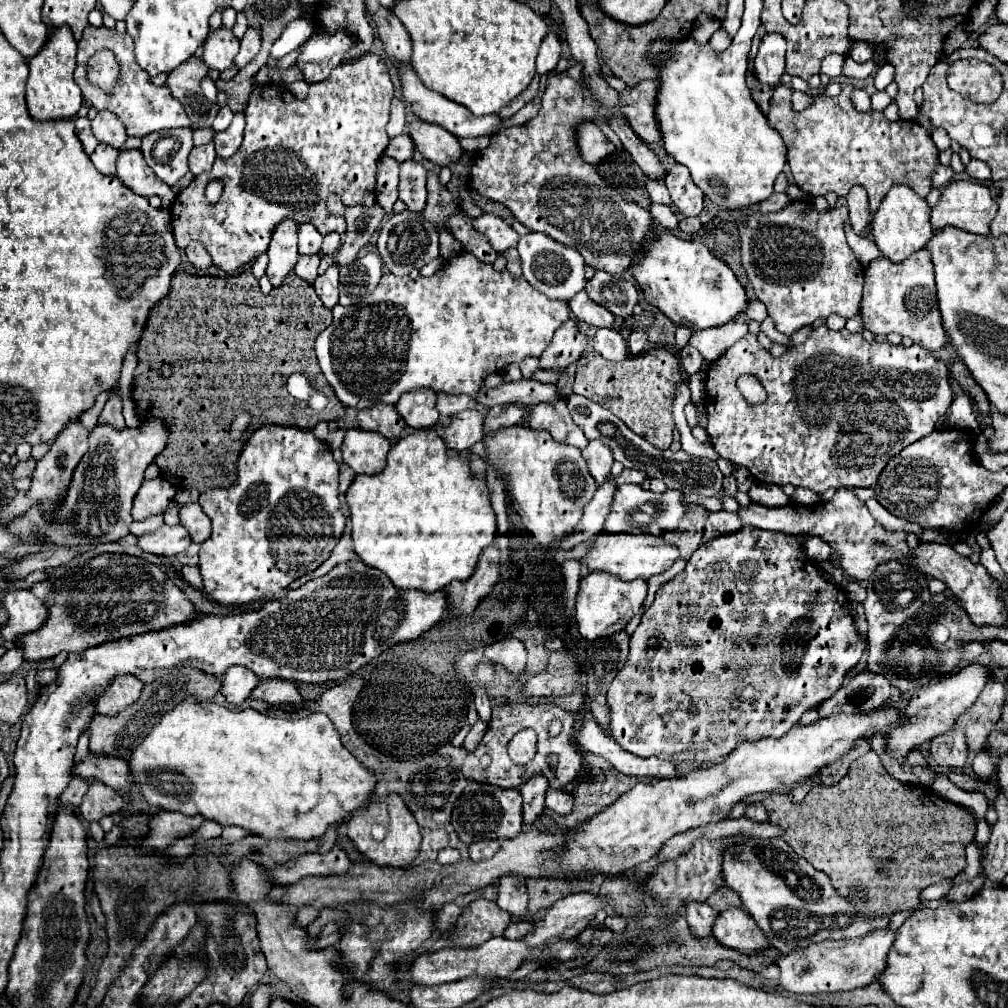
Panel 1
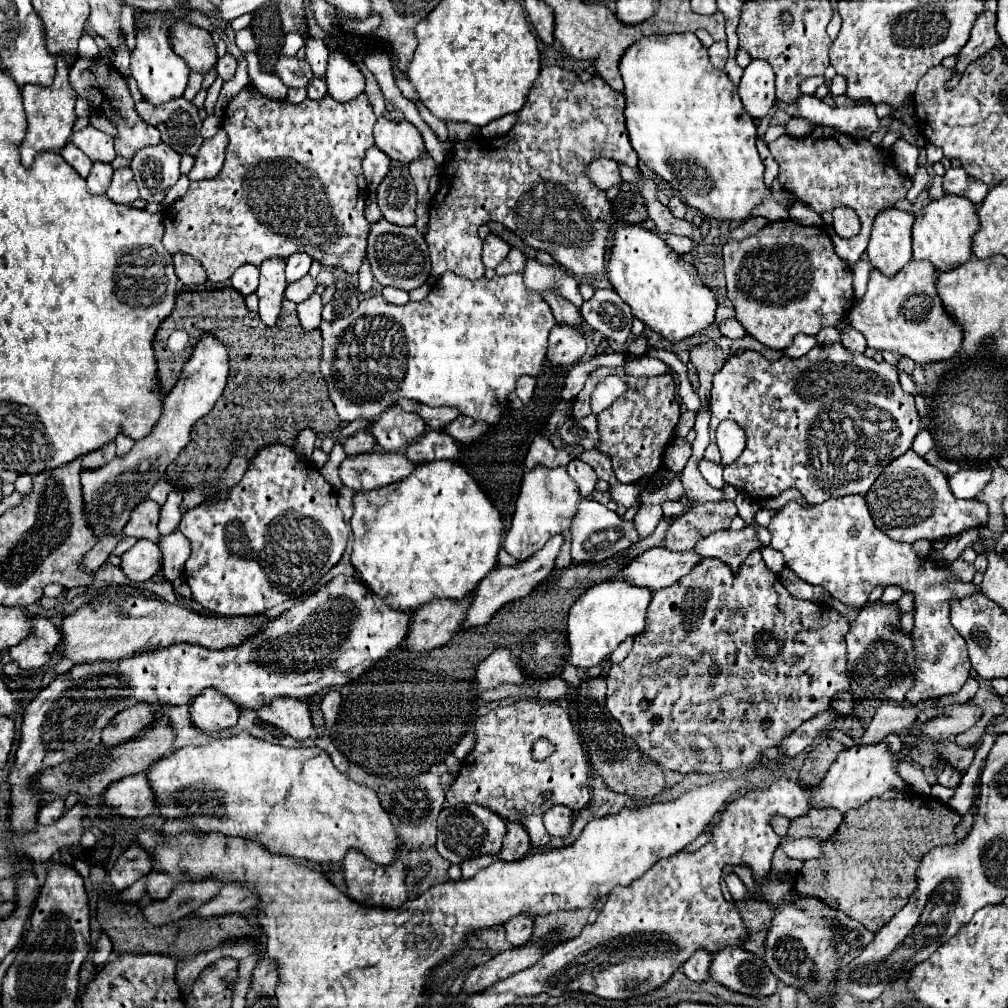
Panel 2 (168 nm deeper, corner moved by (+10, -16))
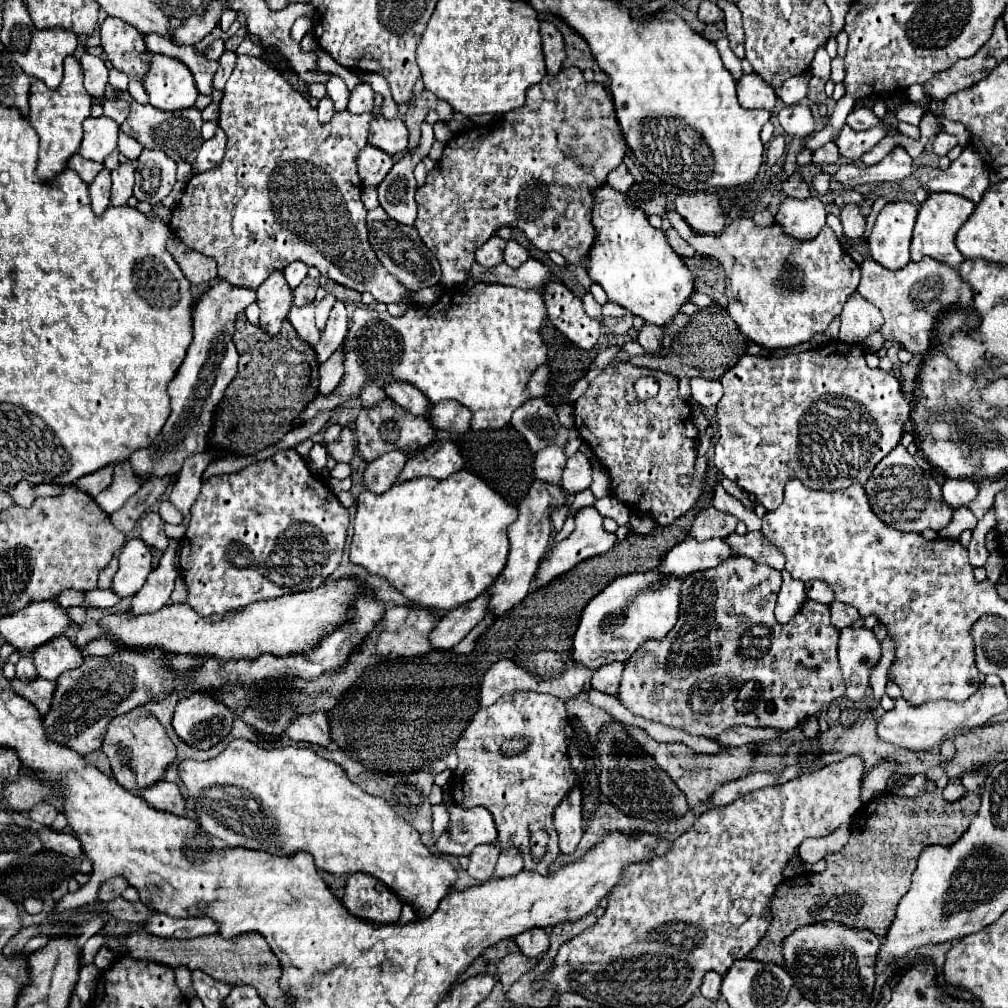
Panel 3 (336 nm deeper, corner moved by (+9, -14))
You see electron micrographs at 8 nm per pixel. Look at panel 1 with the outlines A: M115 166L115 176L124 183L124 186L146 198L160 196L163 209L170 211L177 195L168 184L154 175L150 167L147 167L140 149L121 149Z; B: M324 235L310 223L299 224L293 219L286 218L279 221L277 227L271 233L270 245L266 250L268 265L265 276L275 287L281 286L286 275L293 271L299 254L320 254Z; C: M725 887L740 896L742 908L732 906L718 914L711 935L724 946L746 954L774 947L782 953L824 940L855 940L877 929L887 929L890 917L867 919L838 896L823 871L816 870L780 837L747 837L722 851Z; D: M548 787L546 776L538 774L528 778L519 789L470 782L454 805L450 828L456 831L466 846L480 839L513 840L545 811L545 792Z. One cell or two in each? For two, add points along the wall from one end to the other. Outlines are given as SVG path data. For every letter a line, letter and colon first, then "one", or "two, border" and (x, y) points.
A: one
B: two, border (299, 224), (297, 226), (297, 251), (299, 253)
C: two, border (749, 914), (760, 930), (770, 946)
D: two, border (519, 789), (518, 791), (522, 799), (522, 819), (526, 825)

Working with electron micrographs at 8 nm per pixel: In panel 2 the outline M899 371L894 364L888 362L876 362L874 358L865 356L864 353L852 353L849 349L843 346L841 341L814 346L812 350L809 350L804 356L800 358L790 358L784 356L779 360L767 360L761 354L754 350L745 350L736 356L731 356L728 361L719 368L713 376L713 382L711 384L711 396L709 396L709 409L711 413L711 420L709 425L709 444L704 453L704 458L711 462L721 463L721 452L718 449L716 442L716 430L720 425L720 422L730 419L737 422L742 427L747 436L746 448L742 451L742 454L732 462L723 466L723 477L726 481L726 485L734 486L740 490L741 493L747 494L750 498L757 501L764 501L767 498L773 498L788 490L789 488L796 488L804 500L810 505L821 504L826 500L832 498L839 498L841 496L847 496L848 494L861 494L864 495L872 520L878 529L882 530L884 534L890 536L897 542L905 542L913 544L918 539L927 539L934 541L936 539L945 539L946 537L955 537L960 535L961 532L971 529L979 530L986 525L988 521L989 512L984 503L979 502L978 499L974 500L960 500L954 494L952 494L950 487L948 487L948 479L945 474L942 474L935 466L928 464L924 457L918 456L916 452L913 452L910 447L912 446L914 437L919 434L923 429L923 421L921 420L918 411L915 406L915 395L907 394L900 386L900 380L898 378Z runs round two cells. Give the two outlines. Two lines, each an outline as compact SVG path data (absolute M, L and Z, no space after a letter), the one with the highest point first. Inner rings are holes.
M841 341L833 344L814 346L812 350L809 350L804 356L800 356L800 358L784 356L779 360L767 360L754 350L745 350L736 356L731 356L713 376L711 396L709 396L709 409L711 413L711 420L709 422L710 442L704 453L704 458L711 462L721 463L721 452L718 449L715 434L720 422L730 419L742 427L747 436L747 443L742 454L732 464L723 466L723 477L726 485L730 484L730 486L734 486L741 493L747 494L750 498L757 501L764 501L767 498L780 495L784 490L796 488L804 496L804 500L810 505L821 504L826 500L847 496L848 494L865 495L872 484L874 484L878 475L883 472L883 468L888 466L892 460L895 460L898 456L902 456L904 452L908 451L912 446L914 437L923 429L922 425L924 422L921 420L914 403L915 395L907 394L900 387L898 373L899 371L894 364L889 364L886 361L878 364L874 358L869 358L864 353L849 352L849 349L846 349Z
M912 449L892 460L865 493L864 499L878 529L897 542L913 544L918 539L934 541L955 537L986 525L989 512L984 503L960 500L948 487L948 479Z

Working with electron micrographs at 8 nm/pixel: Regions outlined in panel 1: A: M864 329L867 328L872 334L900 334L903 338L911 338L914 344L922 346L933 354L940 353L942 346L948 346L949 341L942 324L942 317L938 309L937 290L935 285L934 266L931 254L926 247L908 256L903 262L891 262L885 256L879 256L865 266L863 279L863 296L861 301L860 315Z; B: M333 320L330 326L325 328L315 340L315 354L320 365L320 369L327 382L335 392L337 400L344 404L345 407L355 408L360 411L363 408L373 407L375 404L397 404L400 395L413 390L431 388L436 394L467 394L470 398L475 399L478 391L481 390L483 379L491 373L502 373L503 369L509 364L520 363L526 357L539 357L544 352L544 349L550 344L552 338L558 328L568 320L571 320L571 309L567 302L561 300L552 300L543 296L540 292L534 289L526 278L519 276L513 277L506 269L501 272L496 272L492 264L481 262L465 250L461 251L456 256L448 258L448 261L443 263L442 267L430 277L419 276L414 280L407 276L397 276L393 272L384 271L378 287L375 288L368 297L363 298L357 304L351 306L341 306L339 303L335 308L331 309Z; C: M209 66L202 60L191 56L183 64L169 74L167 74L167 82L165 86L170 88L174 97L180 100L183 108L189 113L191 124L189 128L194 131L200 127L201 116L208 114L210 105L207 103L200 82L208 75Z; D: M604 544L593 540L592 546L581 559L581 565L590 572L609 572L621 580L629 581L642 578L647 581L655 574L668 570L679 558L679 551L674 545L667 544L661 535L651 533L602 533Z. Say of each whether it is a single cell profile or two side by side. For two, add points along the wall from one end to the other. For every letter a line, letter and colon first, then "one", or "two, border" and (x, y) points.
A: one
B: one
C: one
D: one

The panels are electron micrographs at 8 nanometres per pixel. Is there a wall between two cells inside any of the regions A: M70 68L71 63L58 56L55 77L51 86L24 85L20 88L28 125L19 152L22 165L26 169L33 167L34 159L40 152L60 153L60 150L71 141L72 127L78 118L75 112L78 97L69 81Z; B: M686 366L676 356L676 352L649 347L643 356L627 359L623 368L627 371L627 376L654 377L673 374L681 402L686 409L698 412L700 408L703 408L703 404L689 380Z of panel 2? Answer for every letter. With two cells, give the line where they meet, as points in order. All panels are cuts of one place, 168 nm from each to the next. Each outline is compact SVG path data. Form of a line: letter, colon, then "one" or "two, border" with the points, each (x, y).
A: one
B: two, border (643, 356), (661, 359), (672, 373)

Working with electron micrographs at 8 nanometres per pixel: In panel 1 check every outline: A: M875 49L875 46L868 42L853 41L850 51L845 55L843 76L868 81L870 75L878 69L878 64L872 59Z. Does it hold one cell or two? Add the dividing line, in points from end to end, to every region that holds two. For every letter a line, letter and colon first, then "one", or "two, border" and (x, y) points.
A: two, border (846, 55), (859, 62), (871, 59)

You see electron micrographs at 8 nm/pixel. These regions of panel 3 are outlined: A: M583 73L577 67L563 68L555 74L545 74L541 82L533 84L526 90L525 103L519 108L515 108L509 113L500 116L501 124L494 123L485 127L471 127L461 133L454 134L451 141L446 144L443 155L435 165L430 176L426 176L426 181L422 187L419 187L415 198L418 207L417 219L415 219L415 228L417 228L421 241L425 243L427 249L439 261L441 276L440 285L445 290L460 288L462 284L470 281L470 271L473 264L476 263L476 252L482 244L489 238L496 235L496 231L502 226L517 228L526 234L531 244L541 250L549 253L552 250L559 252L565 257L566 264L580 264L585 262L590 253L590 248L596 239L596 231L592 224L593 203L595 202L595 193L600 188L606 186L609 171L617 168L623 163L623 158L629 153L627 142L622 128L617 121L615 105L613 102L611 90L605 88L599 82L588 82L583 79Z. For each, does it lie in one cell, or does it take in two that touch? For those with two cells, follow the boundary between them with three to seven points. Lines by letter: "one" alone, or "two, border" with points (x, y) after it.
A: one

